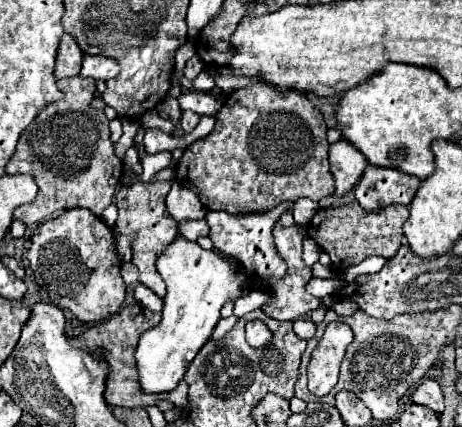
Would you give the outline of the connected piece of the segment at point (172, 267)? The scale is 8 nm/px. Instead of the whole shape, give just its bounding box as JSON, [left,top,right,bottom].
[136,238,250,392]

